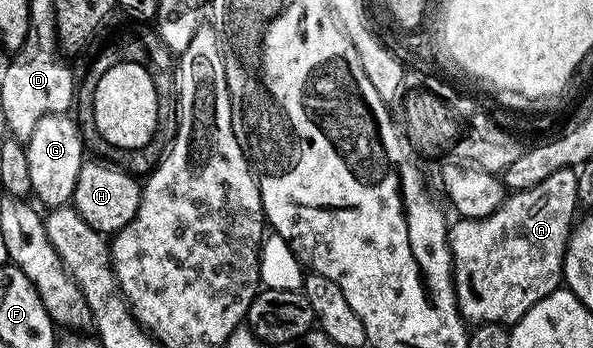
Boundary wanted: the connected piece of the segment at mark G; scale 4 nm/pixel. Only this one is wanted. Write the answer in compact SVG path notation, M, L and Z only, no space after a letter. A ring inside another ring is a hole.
M68 114L48 115L35 125L35 133L27 141L27 165L31 169L32 194L37 195L38 204L46 203L46 208L64 207L75 193L75 181L83 162L81 156L81 135Z

